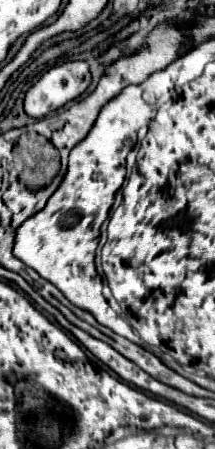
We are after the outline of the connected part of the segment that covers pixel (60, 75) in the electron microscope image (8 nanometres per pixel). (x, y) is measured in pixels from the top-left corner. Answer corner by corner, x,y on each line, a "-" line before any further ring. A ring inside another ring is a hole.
66,61
52,67
36,85
30,87
24,99
24,109
30,117
42,119
50,111
64,107
68,101
78,99
90,83
92,75
88,63

